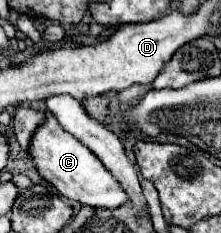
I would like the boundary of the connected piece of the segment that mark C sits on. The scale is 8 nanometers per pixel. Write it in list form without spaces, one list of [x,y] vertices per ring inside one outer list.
[[[47,113],[47,121],[35,129],[35,137],[31,139],[31,149],[27,149],[27,153],[41,179],[51,183],[63,197],[71,201],[79,201],[81,205],[95,209],[117,209],[127,201],[127,193],[123,191],[119,181],[81,141],[75,141],[75,137],[71,137],[59,125],[59,121],[51,117],[51,113]]]

